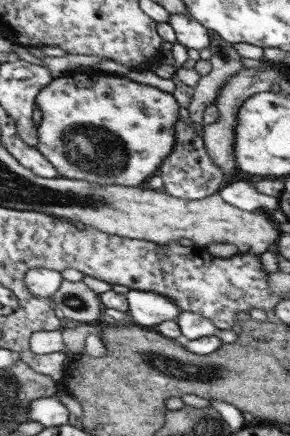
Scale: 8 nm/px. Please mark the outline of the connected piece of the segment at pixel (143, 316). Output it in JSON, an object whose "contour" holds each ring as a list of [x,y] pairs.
{"contour":[[[132,289],[123,295],[127,300],[132,324],[140,327],[156,326],[166,320],[172,320],[180,311],[177,304],[157,292]]]}

